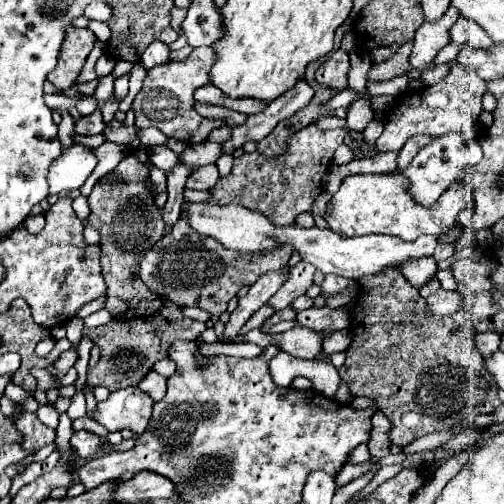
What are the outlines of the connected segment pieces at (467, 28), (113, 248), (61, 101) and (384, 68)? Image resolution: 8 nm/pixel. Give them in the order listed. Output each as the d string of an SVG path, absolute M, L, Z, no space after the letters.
M462 16L450 28L450 40L454 44L458 44L460 40L464 40L464 42L470 42L474 48L488 48L492 44L490 36L474 20L462 18Z
M128 154L110 176L120 176L124 182L112 190L108 190L108 184L102 184L102 182L94 186L92 194L88 196L92 214L84 224L94 226L102 236L100 266L102 266L102 278L106 284L104 308L110 312L110 316L118 316L126 312L128 308L134 308L140 300L158 298L156 294L146 292L136 272L138 272L140 260L144 258L144 252L148 252L164 236L164 222L162 222L160 208L148 204L148 190L144 188L144 180L148 180L150 168L140 164L134 154Z
M45 94L44 99L45 103L49 108L66 108L71 109L76 106L76 102L82 98L84 95L79 95L75 98L69 98L64 96L63 94Z
M412 42L400 46L386 62L372 64L372 68L368 72L368 80L382 82L382 80L392 80L396 76L406 74L410 70L408 68L408 56L410 56L410 52L412 52Z

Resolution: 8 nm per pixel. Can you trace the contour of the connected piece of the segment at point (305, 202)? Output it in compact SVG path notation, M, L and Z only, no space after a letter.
M316 124L302 128L300 132L296 132L290 142L288 142L288 152L280 158L268 160L264 156L260 156L258 152L252 154L244 154L240 158L234 160L232 172L226 178L220 178L216 188L210 190L212 192L212 200L216 204L244 204L246 208L256 208L258 212L264 212L264 216L268 216L274 224L294 224L296 216L302 212L310 212L312 204L316 200L316 196L322 192L322 178L330 168L332 156L336 152L336 148L342 144L344 140L344 128L336 128L336 130L322 130Z

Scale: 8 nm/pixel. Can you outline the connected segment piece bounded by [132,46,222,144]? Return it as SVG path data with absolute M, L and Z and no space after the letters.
M202 46L202 48L194 48L192 54L180 62L166 62L166 64L160 64L160 66L154 66L146 78L144 78L144 86L142 90L138 92L134 104L132 104L132 110L136 114L136 122L134 126L138 130L142 128L158 128L160 132L164 132L166 136L170 138L176 138L176 140L182 140L186 144L198 144L198 142L204 142L208 138L208 134L222 126L222 122L218 120L208 120L208 118L202 118L194 108L194 90L198 86L204 86L210 82L210 68L214 64L214 52L212 48L208 46Z

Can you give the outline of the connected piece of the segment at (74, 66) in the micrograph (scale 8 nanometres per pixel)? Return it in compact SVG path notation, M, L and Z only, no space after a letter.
M68 26L62 48L60 48L58 66L46 76L46 80L52 82L58 92L68 90L74 84L74 80L78 78L94 44L96 44L96 36L90 28Z

